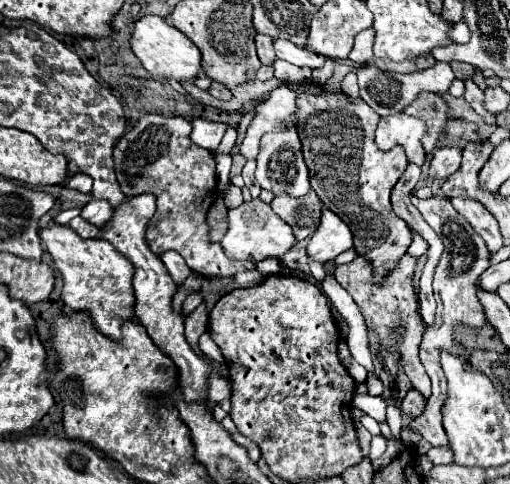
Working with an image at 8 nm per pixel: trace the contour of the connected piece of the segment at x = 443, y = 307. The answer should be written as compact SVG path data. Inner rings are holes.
M433 194L427 200L413 198L413 204L421 210L427 224L441 236L441 240L445 244L445 252L439 260L435 278L433 278L433 294L435 294L435 302L437 302L435 322L425 328L423 340L419 344L419 358L421 358L421 364L425 366L427 374L431 376L433 394L427 400L423 414L419 418L415 418L409 428L419 432L433 446L449 446L447 434L441 426L441 402L445 402L445 376L441 374L441 364L437 362L437 350L441 350L441 346L449 346L449 350L457 350L457 354L467 358L465 350L461 350L461 346L457 346L453 342L453 328L457 324L467 324L467 326L485 326L487 324L481 304L477 302L475 282L481 276L481 272L485 272L485 268L489 266L489 250L487 250L483 238L469 226L469 222L465 218L461 218L461 214L453 208L453 204L447 196Z

